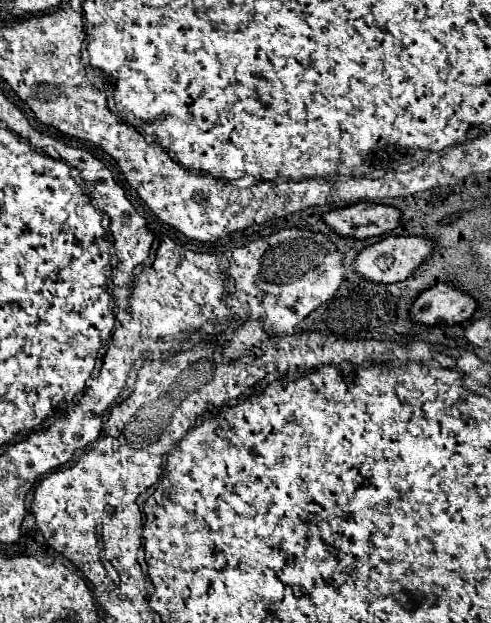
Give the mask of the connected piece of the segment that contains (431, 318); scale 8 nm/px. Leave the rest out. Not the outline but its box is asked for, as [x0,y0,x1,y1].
[409,284,475,326]

